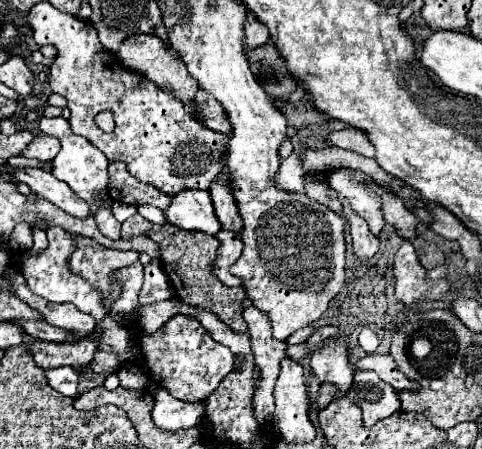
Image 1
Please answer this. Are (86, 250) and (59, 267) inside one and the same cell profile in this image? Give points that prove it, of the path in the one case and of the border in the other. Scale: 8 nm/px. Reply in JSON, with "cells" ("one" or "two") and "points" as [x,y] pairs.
{"cells":"two","points":[[76,237],[76,251],[70,257],[69,266],[74,273],[82,276],[87,282],[90,282],[102,292],[104,305],[109,308]]}

